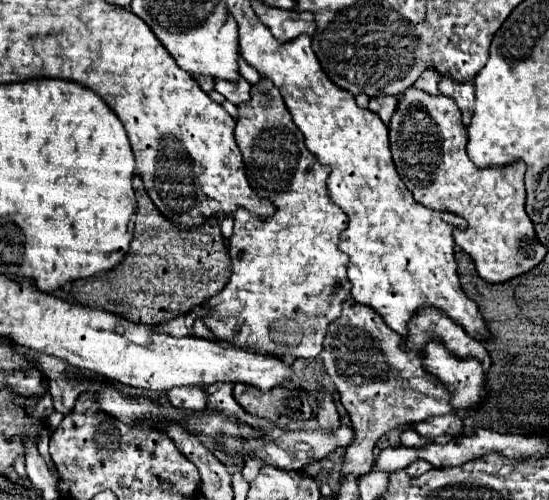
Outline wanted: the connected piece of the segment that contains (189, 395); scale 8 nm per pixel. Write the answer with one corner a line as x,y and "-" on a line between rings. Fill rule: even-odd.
198,386
172,388
168,392
168,398
170,398
170,404
178,408
206,408
208,406
208,394

